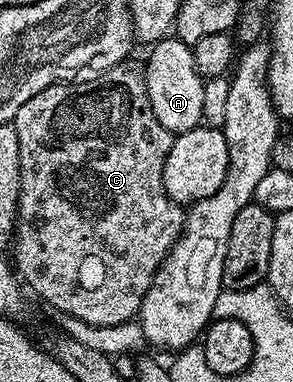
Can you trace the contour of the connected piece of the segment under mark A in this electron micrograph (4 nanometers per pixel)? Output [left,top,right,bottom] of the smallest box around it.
[142,37,205,136]

